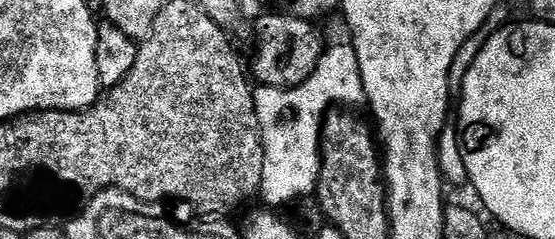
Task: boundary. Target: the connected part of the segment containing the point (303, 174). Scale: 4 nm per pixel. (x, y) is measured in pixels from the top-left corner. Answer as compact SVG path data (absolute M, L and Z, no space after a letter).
M337 20L326 26L327 49L318 60L318 68L306 80L297 86L261 86L255 87L256 111L260 121L260 135L264 141L264 167L262 168L262 184L259 197L265 198L272 208L287 207L288 203L311 195L316 189L316 181L320 178L320 127L324 125L324 115L333 109L334 104L340 108L360 108L365 105L362 72L358 68L358 56L352 46L352 36L343 21Z

